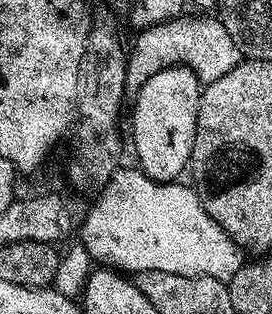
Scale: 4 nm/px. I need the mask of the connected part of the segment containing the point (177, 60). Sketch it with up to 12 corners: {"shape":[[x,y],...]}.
{"shape":[[180,16],[132,44],[128,95],[169,66],[206,84],[239,45],[218,17]]}

